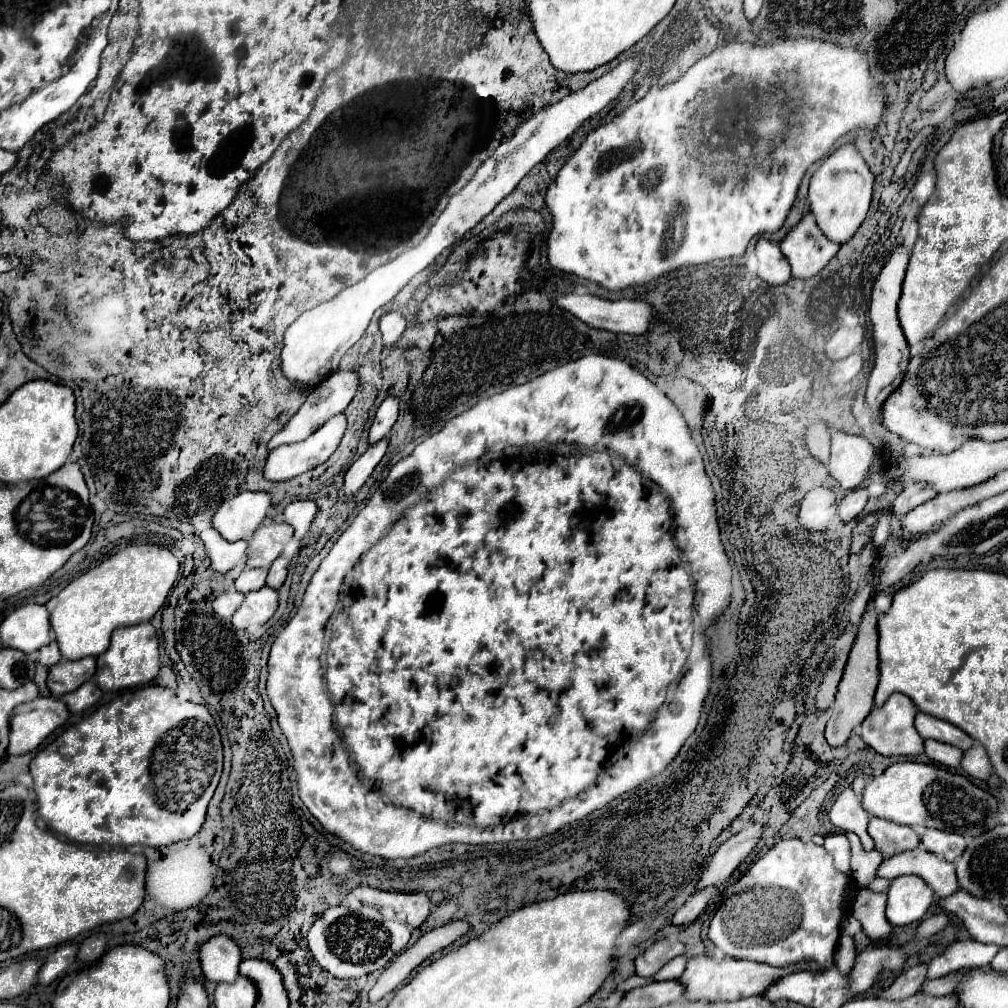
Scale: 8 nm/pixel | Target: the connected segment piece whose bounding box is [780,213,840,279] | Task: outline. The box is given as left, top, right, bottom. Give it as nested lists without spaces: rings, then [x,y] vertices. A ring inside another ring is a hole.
[[[808,213],[780,241],[780,249],[792,265],[792,277],[810,279],[836,257],[840,245],[828,241],[824,233],[820,233],[814,217]]]

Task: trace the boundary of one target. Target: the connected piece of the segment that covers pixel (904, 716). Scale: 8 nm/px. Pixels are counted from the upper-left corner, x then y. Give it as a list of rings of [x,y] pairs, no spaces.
[[[892,693],[884,705],[874,707],[870,711],[870,715],[864,719],[860,737],[868,747],[872,747],[874,751],[878,751],[880,755],[886,755],[886,757],[918,755],[918,753],[922,753],[922,739],[914,729],[914,715],[916,715],[916,707],[912,705],[912,701],[906,695]]]

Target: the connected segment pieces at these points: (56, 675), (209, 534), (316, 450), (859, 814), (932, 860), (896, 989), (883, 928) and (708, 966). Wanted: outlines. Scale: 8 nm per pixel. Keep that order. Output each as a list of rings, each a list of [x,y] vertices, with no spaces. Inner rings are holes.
[[[84,657],[78,661],[62,659],[58,665],[50,667],[46,685],[52,691],[52,695],[62,697],[64,693],[78,689],[84,681],[92,679],[94,671],[96,671],[96,659],[94,657]]]
[[[206,527],[200,533],[200,537],[202,537],[206,551],[210,555],[212,569],[220,571],[220,573],[226,573],[234,565],[238,565],[246,553],[246,547],[248,547],[246,541],[234,541],[234,543],[226,541],[214,527]]]
[[[340,413],[336,417],[332,417],[330,421],[326,421],[318,431],[314,431],[308,439],[298,441],[298,443],[290,443],[290,445],[280,445],[276,449],[270,451],[268,461],[266,461],[266,469],[264,469],[264,477],[270,481],[286,481],[290,477],[302,475],[304,471],[310,471],[318,465],[322,465],[324,461],[328,461],[328,457],[338,449],[342,435],[346,431],[346,415]]]
[[[844,789],[840,793],[840,797],[836,799],[834,807],[828,813],[828,819],[840,827],[842,831],[852,831],[860,837],[862,847],[866,851],[874,849],[872,845],[872,837],[868,835],[866,827],[868,827],[868,813],[862,809],[862,803],[858,801],[858,797],[854,795],[852,789]]]
[[[922,847],[882,861],[878,877],[896,879],[900,875],[920,875],[928,883],[928,887],[932,887],[938,899],[950,897],[960,889],[954,863],[944,861]]]
[[[918,965],[918,967],[912,967],[912,969],[908,969],[908,971],[900,973],[900,975],[896,977],[896,981],[894,981],[886,991],[880,993],[880,997],[900,1001],[900,999],[906,999],[906,997],[914,995],[914,993],[918,991],[918,987],[924,983],[926,971],[928,971],[928,969],[926,969],[924,965]]]
[[[860,889],[854,899],[854,917],[860,921],[864,935],[872,943],[884,943],[892,937],[892,925],[884,915],[886,893]]]
[[[698,955],[692,957],[686,965],[684,975],[680,981],[686,985],[686,997],[692,999],[702,999],[702,1001],[736,1001],[736,999],[746,999],[746,997],[756,997],[764,995],[768,987],[772,987],[776,981],[790,973],[798,971],[812,971],[820,973],[822,967],[814,961],[802,961],[786,967],[772,967],[766,963],[756,963],[750,959],[734,959],[734,957],[724,957],[724,959],[714,959],[708,955]]]

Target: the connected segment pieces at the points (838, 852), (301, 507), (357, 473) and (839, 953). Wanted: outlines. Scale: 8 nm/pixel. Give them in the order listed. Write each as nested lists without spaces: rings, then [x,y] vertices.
[[[844,833],[826,835],[824,849],[828,849],[828,853],[832,853],[836,869],[840,869],[842,873],[850,873],[850,841],[846,839]]]
[[[308,499],[294,501],[284,509],[284,521],[294,527],[296,539],[302,539],[308,533],[308,527],[310,527],[314,513],[316,513],[316,503],[308,501]]]
[[[382,439],[382,441],[374,443],[374,445],[370,445],[368,451],[350,465],[350,469],[344,475],[346,495],[354,495],[364,485],[364,481],[370,477],[370,473],[374,471],[374,467],[384,457],[386,449],[388,449],[388,439]]]
[[[840,937],[840,943],[838,943],[838,949],[836,949],[836,955],[834,955],[834,965],[838,967],[838,971],[848,977],[852,967],[854,967],[854,961],[856,961],[856,947],[854,947],[854,939],[852,937]]]

